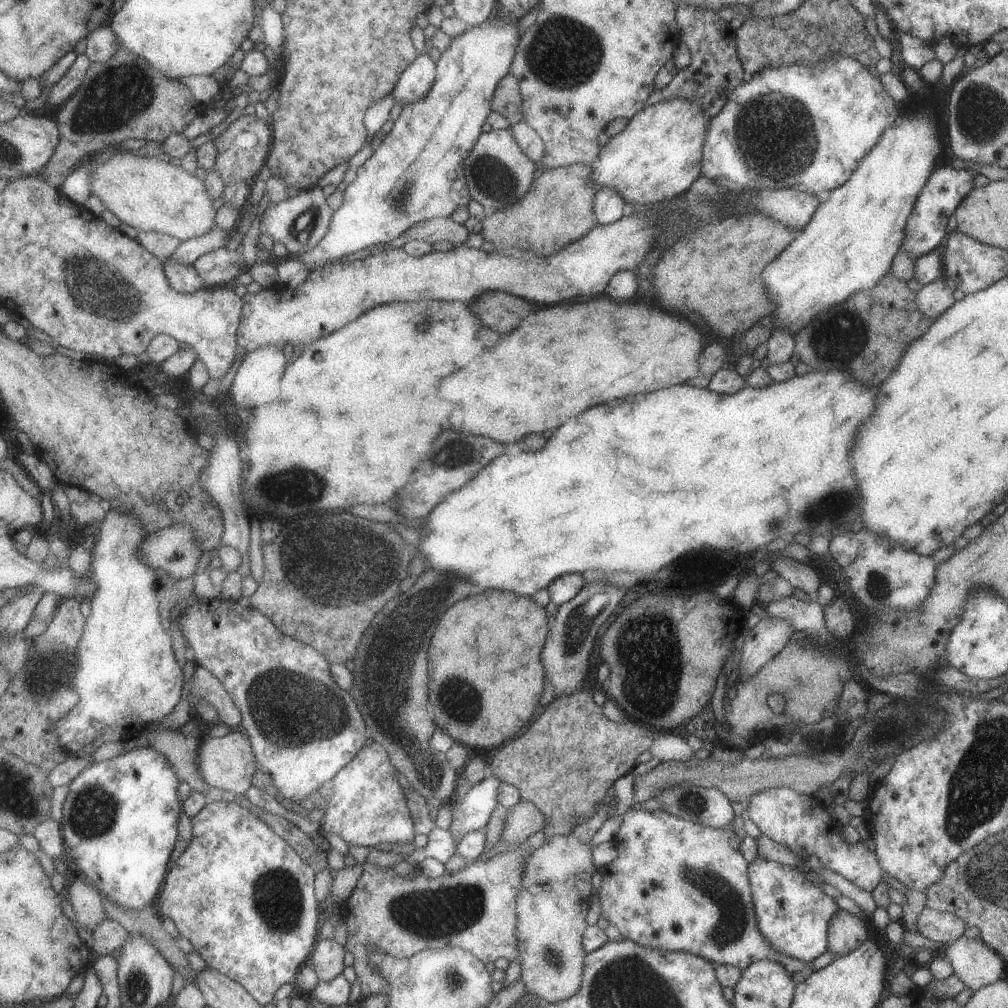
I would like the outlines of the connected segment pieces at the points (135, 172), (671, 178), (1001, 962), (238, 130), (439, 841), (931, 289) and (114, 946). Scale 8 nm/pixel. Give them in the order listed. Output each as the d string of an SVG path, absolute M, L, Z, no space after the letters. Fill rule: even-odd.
M119 148L104 164L94 168L92 188L106 208L137 230L156 231L188 241L217 227L218 208L205 180L188 172L182 164L175 166L160 157L136 156L130 149Z
M672 98L644 107L642 112L634 115L626 128L609 138L609 142L599 152L599 158L593 164L592 182L599 188L614 188L626 203L660 204L664 200L672 200L680 196L692 186L702 174L702 147L708 132L711 117L704 108L692 100Z
M962 935L945 946L942 953L952 964L954 973L974 991L1006 976L1005 960L978 937Z
M243 115L234 121L219 137L215 138L219 148L220 158L217 169L227 185L234 182L246 182L254 176L259 176L262 169L269 164L273 150L275 134L271 118L260 118L257 115ZM270 120L270 121L269 121Z
M436 827L429 835L428 845L408 855L408 861L419 867L424 860L435 858L448 864L458 854L459 840L452 830Z
M945 277L938 278L916 293L916 304L924 316L935 320L956 302L946 281Z
M108 918L94 931L93 950L102 957L114 954L128 942L130 934L131 932L124 924Z

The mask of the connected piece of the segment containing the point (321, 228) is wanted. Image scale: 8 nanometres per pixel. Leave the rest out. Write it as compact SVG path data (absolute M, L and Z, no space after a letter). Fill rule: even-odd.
M318 185L313 189L306 189L295 197L290 197L279 204L272 204L261 218L261 231L269 234L276 242L284 244L292 258L300 258L312 250L316 250L324 242L324 238L331 232L335 210L330 204L330 197Z

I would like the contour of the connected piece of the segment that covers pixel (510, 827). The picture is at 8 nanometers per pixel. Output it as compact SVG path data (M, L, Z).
M523 800L510 809L506 832L501 842L524 844L537 832L548 829L549 820L544 811L534 802Z

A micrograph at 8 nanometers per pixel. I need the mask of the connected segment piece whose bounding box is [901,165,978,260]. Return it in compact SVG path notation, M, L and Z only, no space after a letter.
M952 165L937 168L932 172L928 177L928 182L922 188L922 192L916 200L916 206L912 209L912 214L908 216L908 222L906 223L906 236L901 248L910 258L916 260L943 244L946 228L948 228L948 218L955 214L958 205L972 192L972 188L976 188L976 176L978 174L974 174L969 169L958 171Z

